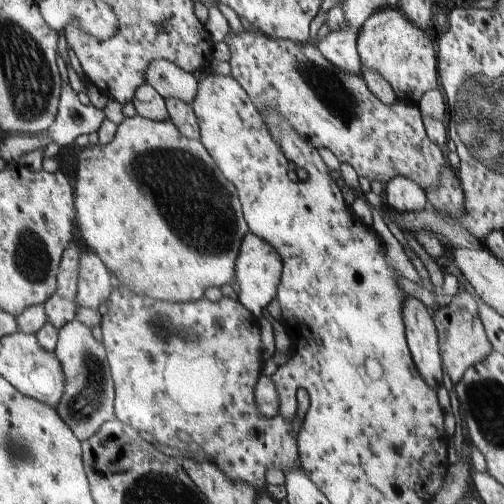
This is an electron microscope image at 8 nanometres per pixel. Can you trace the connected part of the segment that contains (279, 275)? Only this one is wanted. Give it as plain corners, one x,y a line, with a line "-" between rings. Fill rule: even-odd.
247,233
247,236
242,240
237,259
236,281
240,288
238,300
249,312
253,312
255,317
261,317
261,312
277,298
277,292
279,292
283,278
283,269
283,258
279,252
256,234

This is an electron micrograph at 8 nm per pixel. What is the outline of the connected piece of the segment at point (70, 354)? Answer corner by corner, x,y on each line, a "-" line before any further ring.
73,320
60,328
55,354
59,358
59,362
63,364
63,370
65,370
65,394
56,408
63,420
70,425
75,436
79,437
79,440
89,440
91,436
95,436
103,428
103,424
117,418
116,386
105,345
93,336
93,330
89,326
85,326
79,320

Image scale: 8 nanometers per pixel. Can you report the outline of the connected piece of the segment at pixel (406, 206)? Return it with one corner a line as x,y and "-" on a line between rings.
395,176
383,186
385,202
383,205
395,213
421,212
428,205
425,193
405,176

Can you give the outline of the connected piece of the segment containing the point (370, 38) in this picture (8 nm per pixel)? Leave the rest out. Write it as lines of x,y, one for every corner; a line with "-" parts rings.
385,6
365,22
357,41
365,68
375,71
391,87
396,101
417,106
425,92
437,88
435,48
425,32
411,24
395,6

